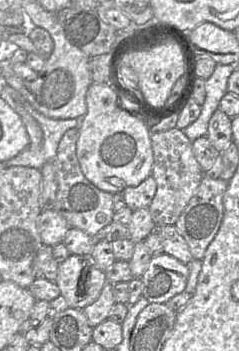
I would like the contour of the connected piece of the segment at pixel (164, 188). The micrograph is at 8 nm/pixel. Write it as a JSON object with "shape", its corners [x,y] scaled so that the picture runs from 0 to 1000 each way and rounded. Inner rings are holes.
{"shape":[[[728,362],[649,376],[632,382],[628,396],[640,433],[632,501],[649,510],[657,536],[619,595],[653,641],[728,641],[824,547],[854,487],[812,444],[803,405],[766,370]]]}

